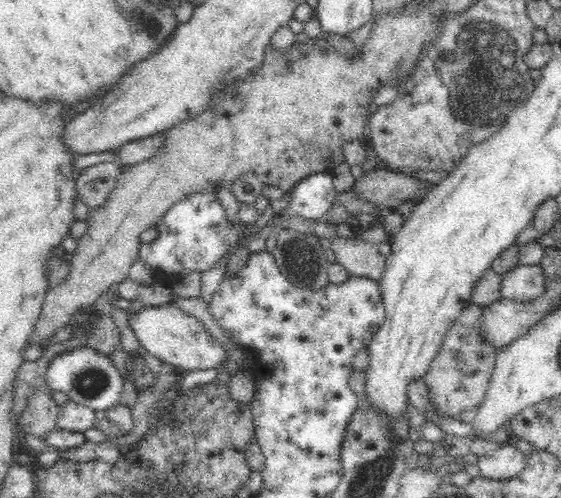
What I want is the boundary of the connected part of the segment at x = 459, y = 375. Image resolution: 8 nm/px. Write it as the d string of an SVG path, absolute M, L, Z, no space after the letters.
M472 303L451 324L444 337L438 354L425 376L431 403L448 416L459 417L467 410L475 411L485 397L490 383L496 357L494 347L489 347L480 339L480 307Z

